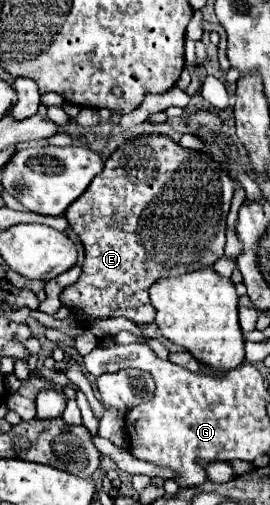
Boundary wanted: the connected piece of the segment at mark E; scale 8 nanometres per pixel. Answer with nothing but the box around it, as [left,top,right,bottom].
[60,135,234,325]

